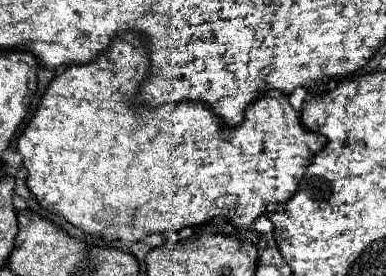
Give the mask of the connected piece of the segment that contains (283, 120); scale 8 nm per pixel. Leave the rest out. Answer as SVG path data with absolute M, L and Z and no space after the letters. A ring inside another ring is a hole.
M125 33L125 35L119 35L111 41L111 49L107 49L107 55L99 55L97 61L91 61L91 63L85 63L85 65L71 65L63 71L63 75L55 77L51 81L51 85L47 87L41 103L39 103L39 109L35 113L35 117L27 123L23 135L19 137L17 141L17 149L19 153L23 155L23 165L27 169L27 187L31 193L35 193L39 205L43 209L47 209L49 213L57 213L61 215L67 223L83 229L87 235L101 235L105 243L109 243L111 239L131 239L131 241L139 241L151 233L161 233L161 231L179 231L183 227L193 227L193 225L201 225L213 217L219 217L219 215L227 215L227 221L237 221L241 219L241 229L249 229L253 225L253 221L257 217L261 217L263 213L267 213L267 207L271 203L285 203L287 199L291 199L305 175L305 169L307 169L307 163L309 159L313 157L313 153L321 151L325 147L325 137L317 135L317 133L311 133L307 131L301 121L299 121L299 115L293 111L291 103L289 103L289 97L283 95L283 93L265 93L263 97L255 99L247 111L245 111L245 119L239 127L235 127L231 131L231 137L225 137L223 135L223 123L219 121L219 117L209 111L207 105L203 103L171 103L171 105L163 105L163 107L155 107L155 109L139 109L139 107L129 107L133 97L135 97L135 91L139 87L139 83L147 77L149 73L149 53L147 53L147 47L143 45L143 41L139 39L139 35L135 33ZM107 227L115 227L113 233L107 233Z

